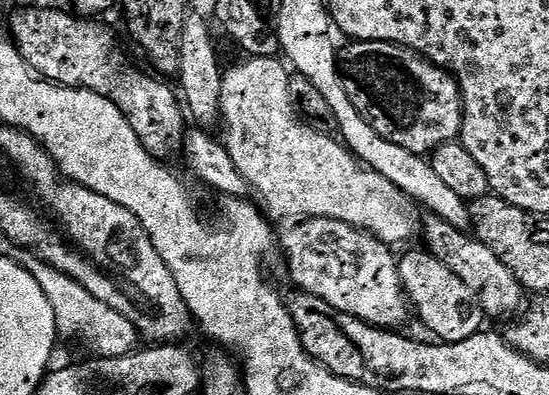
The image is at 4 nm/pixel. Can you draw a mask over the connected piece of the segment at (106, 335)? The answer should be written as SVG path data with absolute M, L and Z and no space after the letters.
M31 255L26 258L25 264L31 270L31 274L41 283L41 291L49 299L49 303L55 312L55 324L58 332L67 337L76 337L79 341L84 341L89 348L95 352L96 358L100 357L128 357L136 352L141 338L135 331L135 325L125 319L113 307L101 303L101 299L93 299L81 283L77 283L66 273L58 273L52 265L46 265L38 257Z

